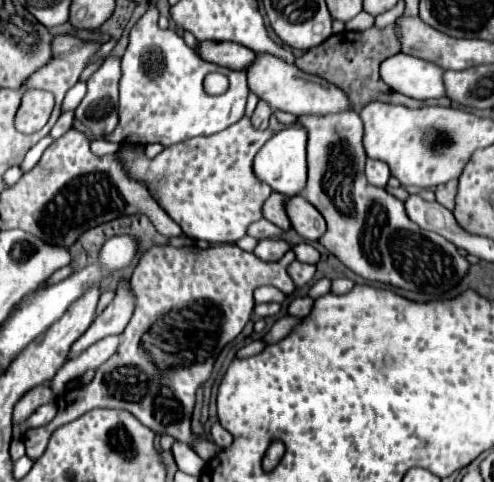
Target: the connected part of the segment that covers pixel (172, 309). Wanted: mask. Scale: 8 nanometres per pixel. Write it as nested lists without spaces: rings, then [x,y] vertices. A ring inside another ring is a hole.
[[[154,245],[142,253],[134,273],[132,273],[132,291],[136,295],[136,309],[122,331],[122,343],[118,351],[96,369],[94,379],[88,385],[78,385],[74,389],[64,391],[56,399],[58,413],[56,417],[42,427],[30,429],[24,433],[22,441],[26,445],[26,455],[30,459],[42,457],[50,435],[64,423],[78,419],[82,413],[108,407],[108,409],[124,409],[138,417],[146,427],[150,427],[156,435],[172,435],[178,441],[192,441],[190,417],[194,409],[196,389],[210,377],[214,367],[214,355],[230,343],[248,323],[254,307],[254,289],[263,285],[272,285],[290,295],[296,287],[286,273],[286,267],[294,261],[294,251],[288,251],[280,261],[262,261],[254,253],[242,251],[238,245],[210,245],[208,249],[200,247],[172,247],[172,245]]]

